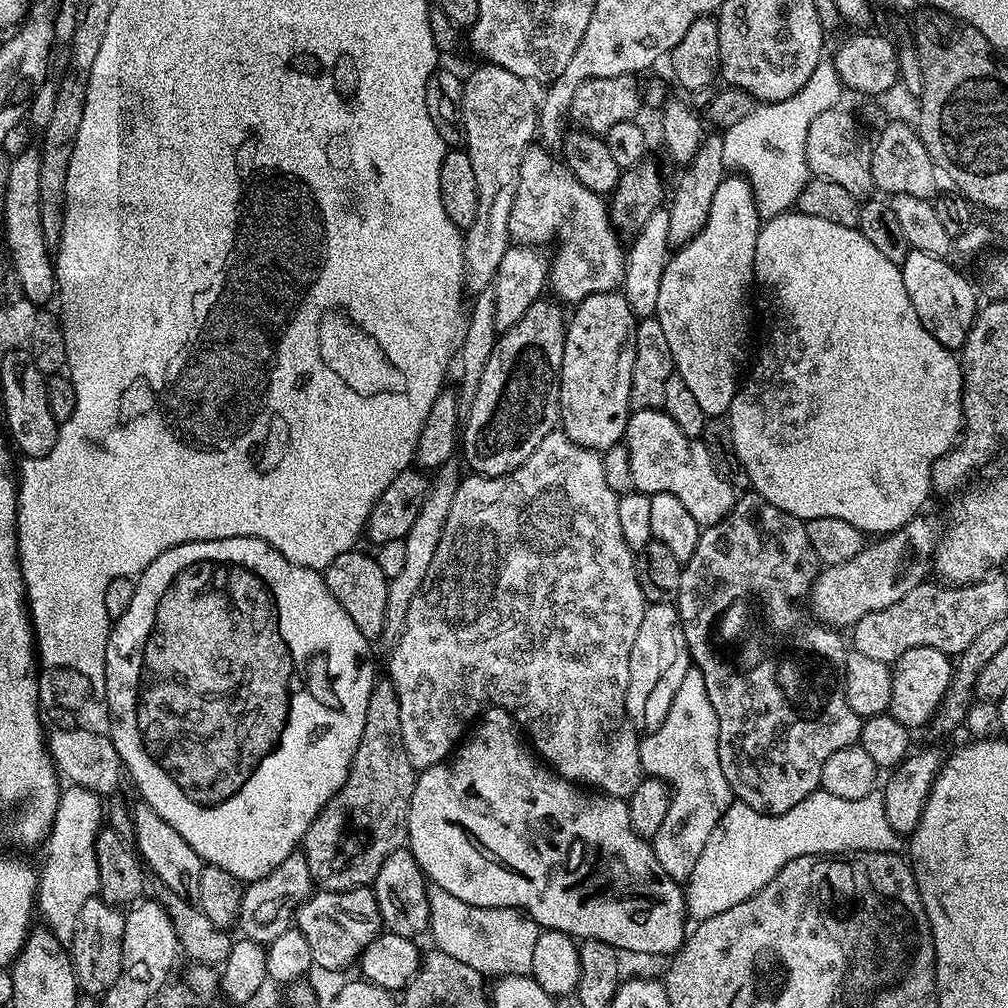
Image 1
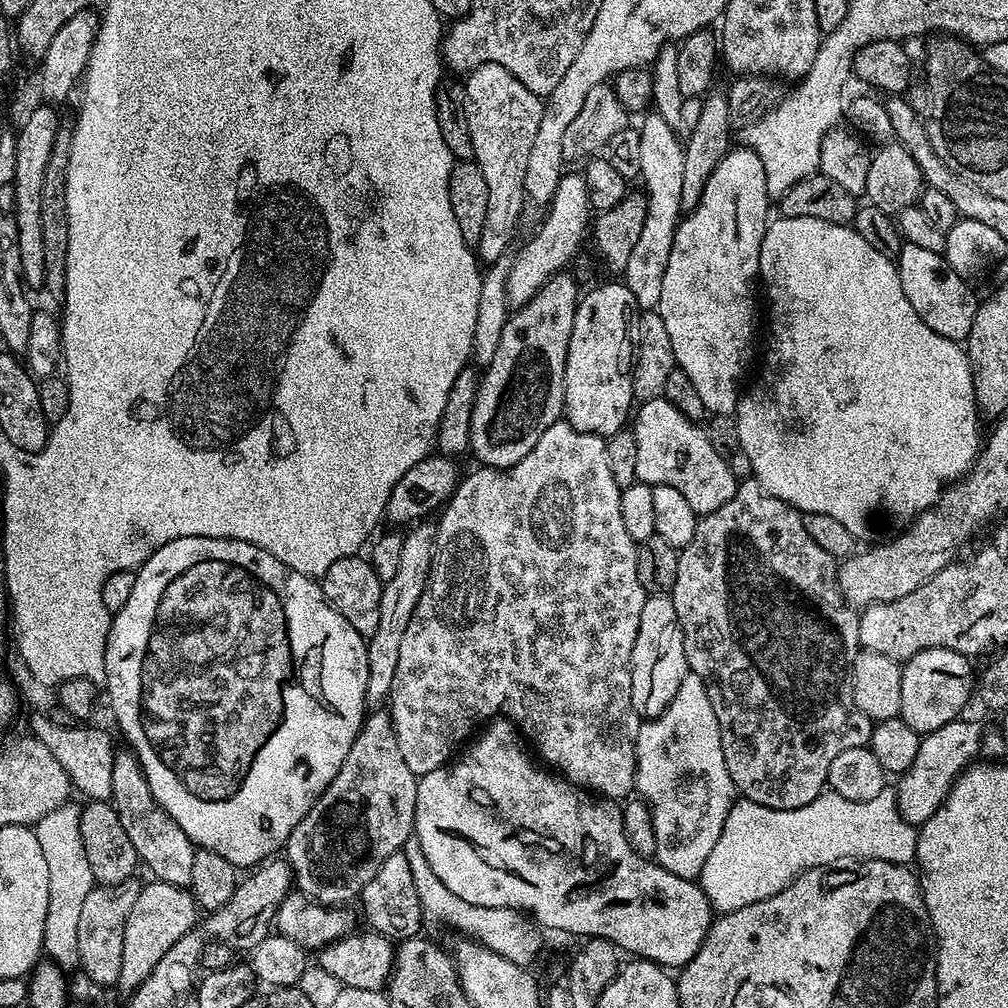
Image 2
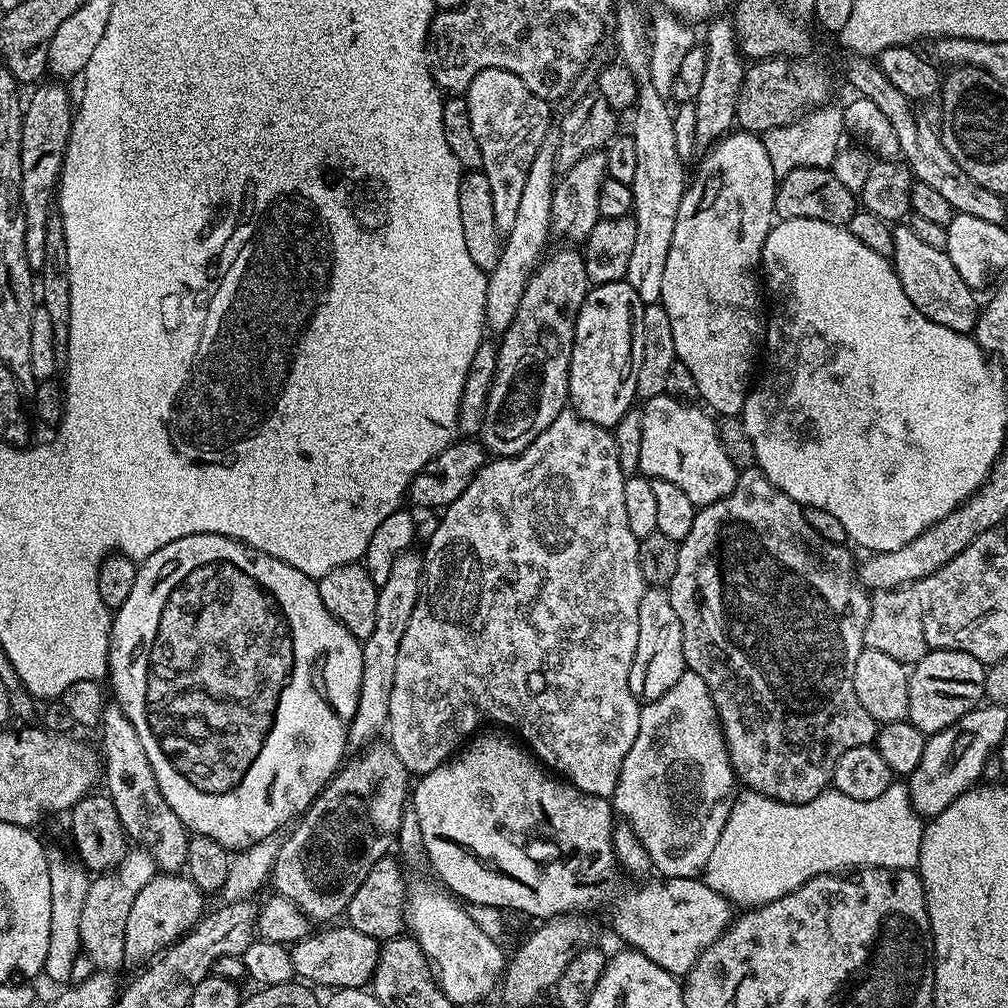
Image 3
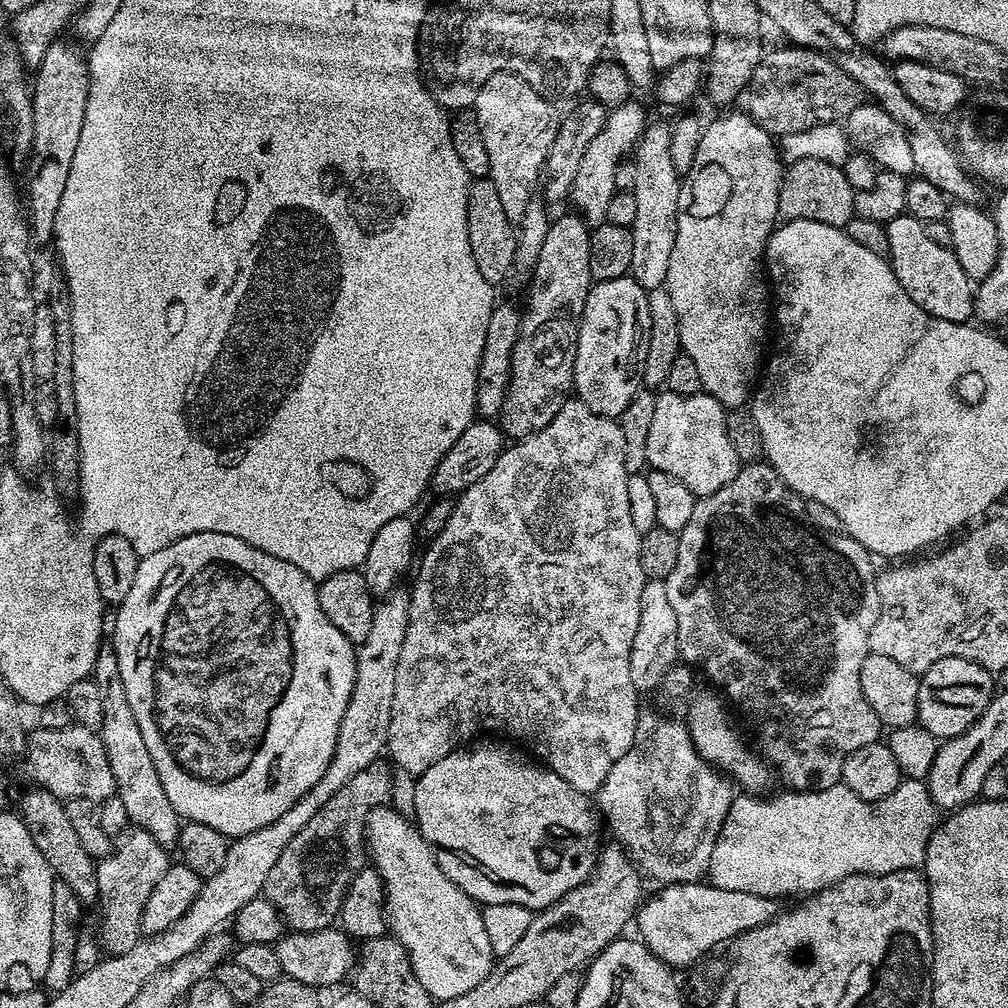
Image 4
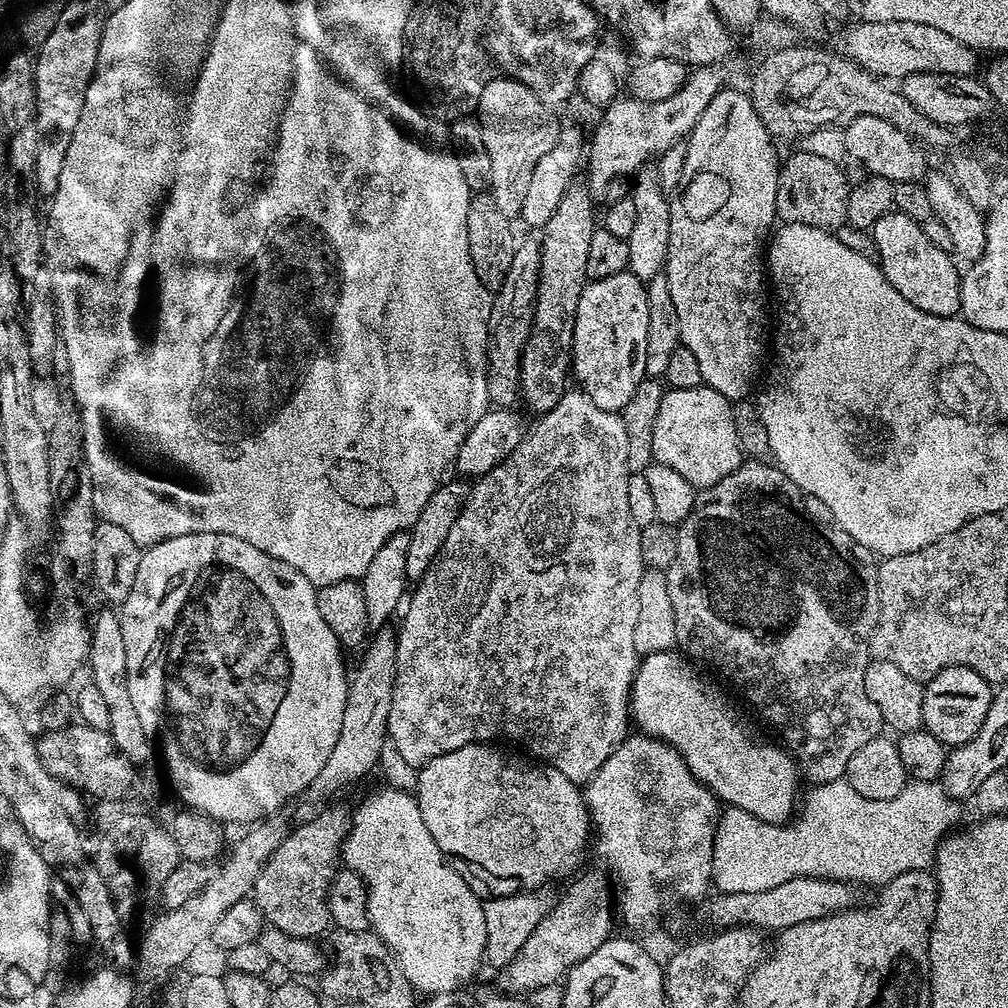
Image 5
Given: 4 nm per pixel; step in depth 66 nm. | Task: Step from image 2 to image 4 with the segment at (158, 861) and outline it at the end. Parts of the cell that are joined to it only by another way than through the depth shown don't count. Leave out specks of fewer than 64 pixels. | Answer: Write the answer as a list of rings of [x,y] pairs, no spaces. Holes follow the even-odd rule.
[[[101,643],[90,679],[98,686],[102,698],[102,726],[98,735],[106,750],[106,762],[110,762],[114,774],[115,799],[120,799],[129,825],[146,830],[164,849],[171,849],[171,844],[173,847],[180,839],[182,821],[174,806],[170,806],[170,798],[166,798],[166,790],[162,790],[162,778],[158,778],[158,770],[154,770],[154,758],[150,758],[150,750],[146,750],[138,718],[134,718],[130,698],[126,698],[126,682],[122,682],[122,670],[118,670],[118,654],[111,643]]]

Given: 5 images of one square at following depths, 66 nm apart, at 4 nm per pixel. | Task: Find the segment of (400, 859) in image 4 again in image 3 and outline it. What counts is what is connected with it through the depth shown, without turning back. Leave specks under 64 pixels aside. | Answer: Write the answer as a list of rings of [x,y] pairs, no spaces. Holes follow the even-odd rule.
[[[420,880],[417,884],[414,882],[408,884],[408,899],[406,901],[406,928],[410,933],[412,939],[418,942],[418,946],[422,951],[424,951],[425,958],[428,959],[428,963],[432,965],[432,970],[435,975],[436,980],[440,984],[440,989],[444,991],[448,1000],[451,1000],[453,1005],[460,1006],[460,1004],[476,1004],[479,1002],[487,1001],[488,997],[496,991],[501,976],[504,975],[504,965],[506,963],[506,952],[503,952],[499,948],[497,941],[487,936],[482,929],[479,928],[477,922],[474,922],[469,909],[465,907],[463,903],[457,897],[453,896],[451,892],[445,890],[443,887],[427,884],[426,881]]]

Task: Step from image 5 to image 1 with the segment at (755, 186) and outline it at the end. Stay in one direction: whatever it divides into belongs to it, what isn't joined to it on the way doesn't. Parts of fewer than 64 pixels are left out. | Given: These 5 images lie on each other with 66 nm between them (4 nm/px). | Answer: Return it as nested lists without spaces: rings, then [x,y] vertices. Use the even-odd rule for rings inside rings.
[[[740,174],[725,175],[718,190],[714,190],[714,202],[710,202],[706,226],[702,226],[699,234],[688,244],[679,245],[669,255],[668,265],[662,274],[654,318],[662,322],[675,375],[686,382],[708,418],[727,413],[742,380],[740,363],[744,360],[744,343],[748,340],[748,323],[752,320],[748,295],[754,292],[754,246],[758,246],[761,223],[762,218],[756,209],[754,194],[747,179]]]

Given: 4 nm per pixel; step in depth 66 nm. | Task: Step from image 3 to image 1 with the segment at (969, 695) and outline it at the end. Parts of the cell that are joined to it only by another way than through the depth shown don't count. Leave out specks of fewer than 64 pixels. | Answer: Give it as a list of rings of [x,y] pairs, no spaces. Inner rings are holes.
[[[914,646],[914,650],[906,650],[906,654],[902,654],[902,658],[891,665],[892,679],[888,681],[890,715],[898,718],[898,722],[902,722],[902,726],[909,730],[923,729],[939,710],[950,686],[953,665],[954,660],[949,653],[934,650],[930,646]]]

